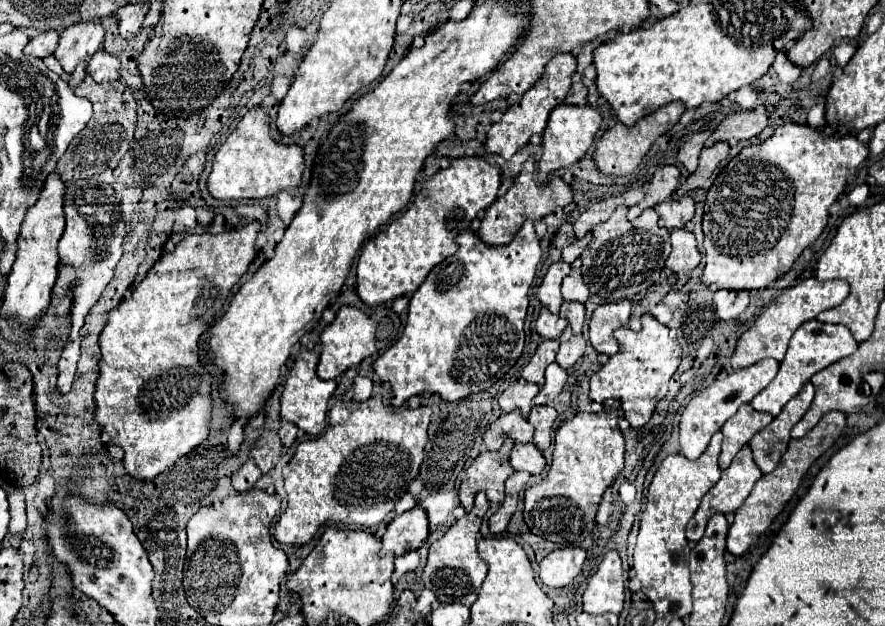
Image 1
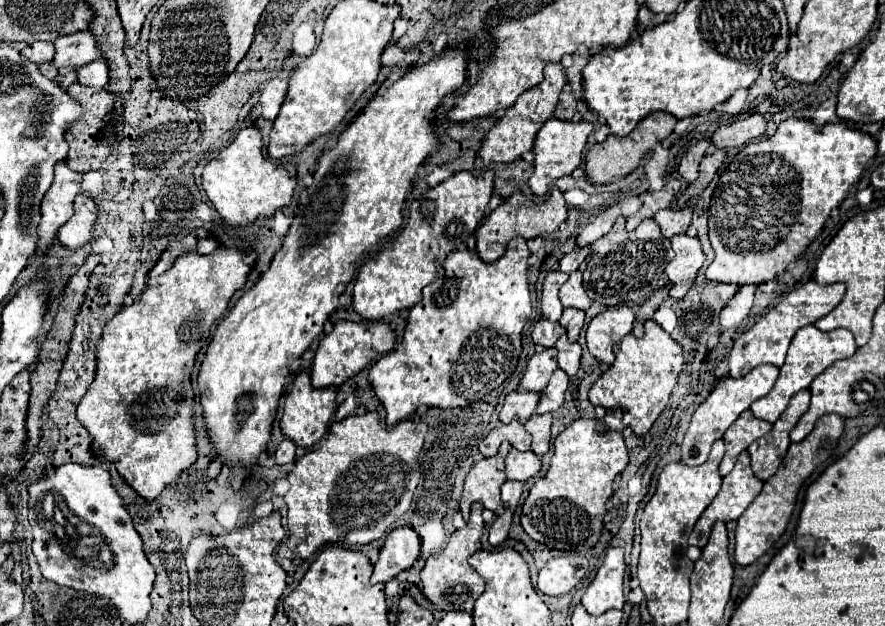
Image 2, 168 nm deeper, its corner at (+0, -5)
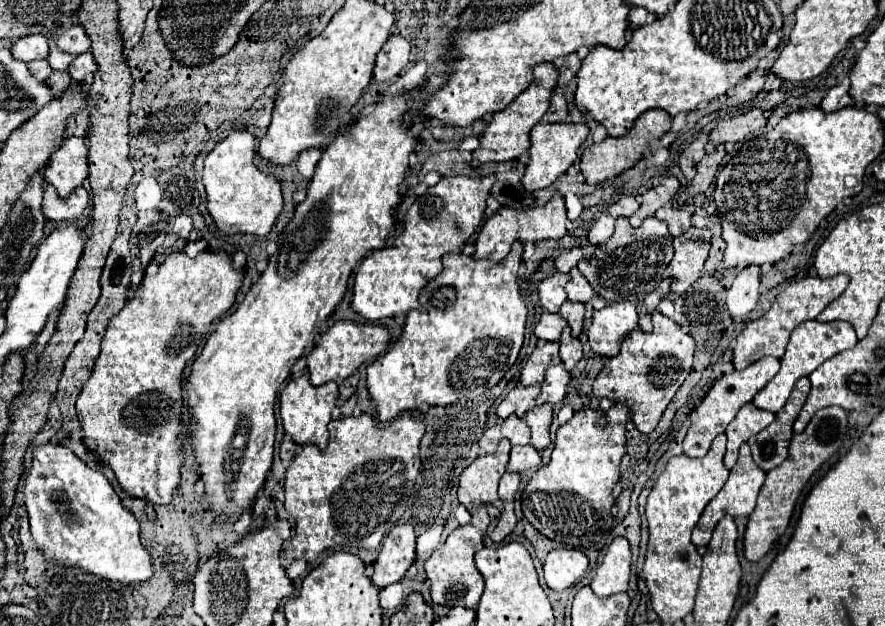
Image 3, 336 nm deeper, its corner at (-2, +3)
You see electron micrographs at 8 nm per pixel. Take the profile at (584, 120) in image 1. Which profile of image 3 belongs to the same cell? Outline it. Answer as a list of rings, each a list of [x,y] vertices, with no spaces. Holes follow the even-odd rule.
[[[536,124],[532,128],[530,138],[530,162],[526,166],[526,174],[522,178],[522,184],[526,190],[540,190],[548,188],[560,174],[564,174],[578,158],[578,148],[588,136],[586,124]]]

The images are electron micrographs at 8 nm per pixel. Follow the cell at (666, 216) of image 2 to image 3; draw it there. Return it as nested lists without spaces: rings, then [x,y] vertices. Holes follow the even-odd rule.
[[[666,204],[654,216],[658,220],[664,220],[668,224],[670,234],[676,236],[676,234],[682,234],[682,232],[686,232],[690,228],[690,216],[692,214],[694,214],[694,206],[692,204],[684,206],[684,208],[674,208],[674,206]]]

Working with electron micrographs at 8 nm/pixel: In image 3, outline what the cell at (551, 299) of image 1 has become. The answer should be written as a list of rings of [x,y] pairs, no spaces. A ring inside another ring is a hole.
[[[556,272],[550,278],[544,278],[538,284],[538,296],[540,296],[540,306],[548,312],[558,312],[558,308],[566,302],[566,292],[564,286],[568,282],[568,274]]]

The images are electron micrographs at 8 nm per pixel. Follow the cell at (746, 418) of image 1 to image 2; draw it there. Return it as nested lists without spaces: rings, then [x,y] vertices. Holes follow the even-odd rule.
[[[750,410],[742,412],[738,420],[726,430],[724,442],[726,442],[726,454],[720,462],[720,474],[726,476],[734,468],[734,462],[742,450],[746,450],[754,440],[762,438],[766,432],[770,432],[772,424],[758,420]]]

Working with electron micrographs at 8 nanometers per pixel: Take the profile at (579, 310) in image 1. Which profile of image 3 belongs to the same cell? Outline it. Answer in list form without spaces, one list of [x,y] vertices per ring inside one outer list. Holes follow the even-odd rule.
[[[566,300],[566,304],[560,308],[560,316],[564,320],[568,320],[568,324],[572,328],[572,336],[578,338],[582,332],[582,324],[584,324],[584,304]]]

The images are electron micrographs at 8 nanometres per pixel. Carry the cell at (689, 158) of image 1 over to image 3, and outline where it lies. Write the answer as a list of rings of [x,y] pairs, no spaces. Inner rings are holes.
[[[702,134],[702,136],[696,138],[692,144],[688,144],[686,150],[680,154],[678,164],[680,164],[680,168],[682,168],[682,172],[684,172],[684,176],[686,176],[688,180],[694,178],[694,174],[696,174],[696,164],[698,164],[698,162],[702,160],[702,156],[706,154],[706,152],[704,152],[706,142],[708,142],[708,134]]]

